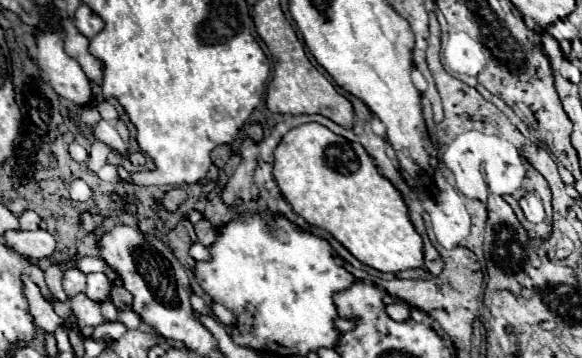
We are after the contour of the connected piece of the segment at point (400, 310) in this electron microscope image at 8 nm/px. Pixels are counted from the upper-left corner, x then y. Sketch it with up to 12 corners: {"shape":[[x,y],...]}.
{"shape":[[400,302],[386,306],[386,314],[396,322],[410,318],[410,310]]}

